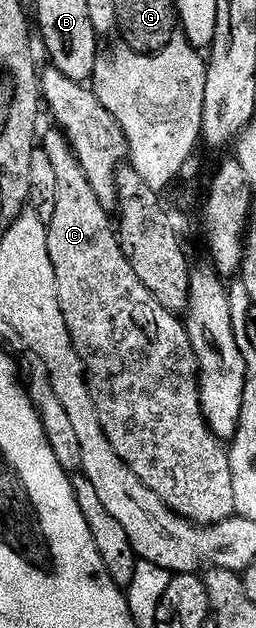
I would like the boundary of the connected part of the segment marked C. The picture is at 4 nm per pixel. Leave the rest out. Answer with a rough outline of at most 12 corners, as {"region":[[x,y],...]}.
{"region":[[63,132],[58,302],[118,458],[176,515],[236,515],[185,321],[138,282]]}

